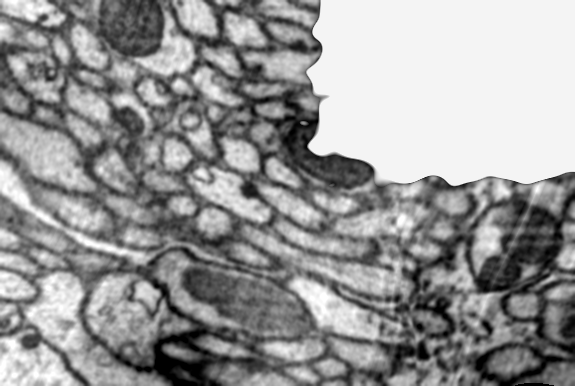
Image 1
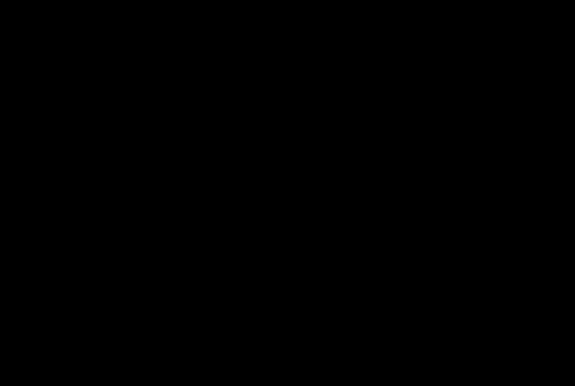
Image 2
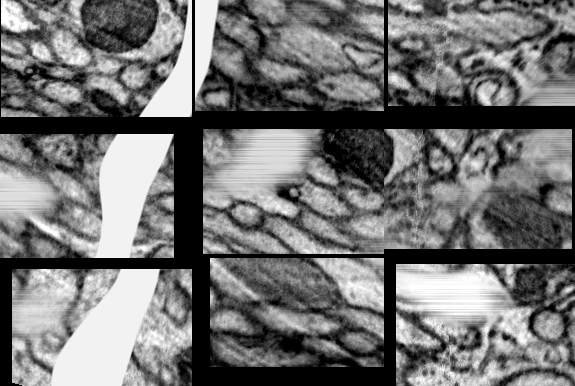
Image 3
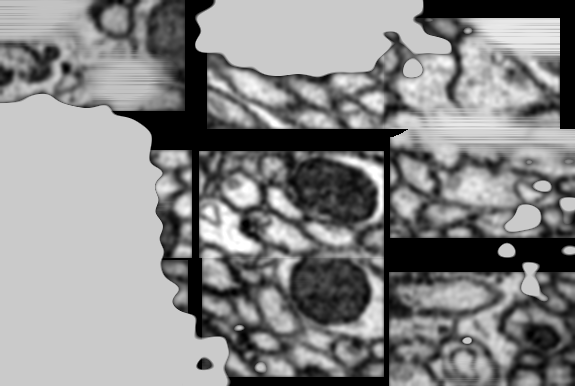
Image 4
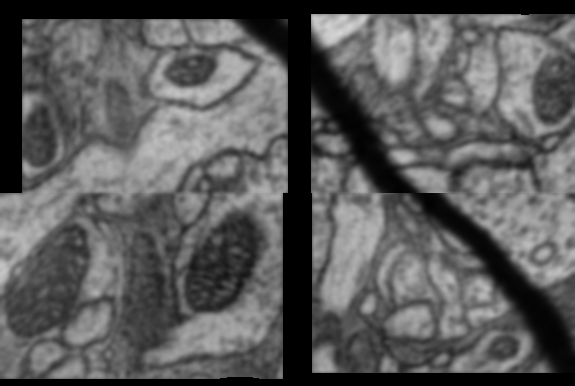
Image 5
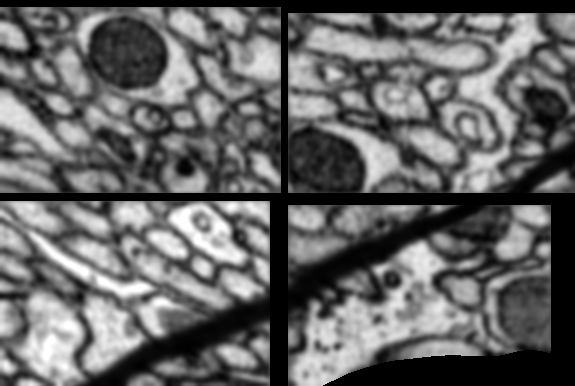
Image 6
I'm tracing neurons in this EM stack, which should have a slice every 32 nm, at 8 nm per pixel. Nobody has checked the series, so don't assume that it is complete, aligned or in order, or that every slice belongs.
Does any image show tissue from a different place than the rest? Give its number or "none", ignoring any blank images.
5

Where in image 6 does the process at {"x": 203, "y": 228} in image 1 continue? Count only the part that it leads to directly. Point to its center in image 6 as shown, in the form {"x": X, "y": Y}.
{"x": 200, "y": 266}

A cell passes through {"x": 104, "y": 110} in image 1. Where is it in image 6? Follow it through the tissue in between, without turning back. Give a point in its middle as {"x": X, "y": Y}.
{"x": 77, "y": 137}

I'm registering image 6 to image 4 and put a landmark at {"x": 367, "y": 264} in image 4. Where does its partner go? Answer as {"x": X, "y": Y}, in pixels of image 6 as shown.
{"x": 166, "y": 29}

